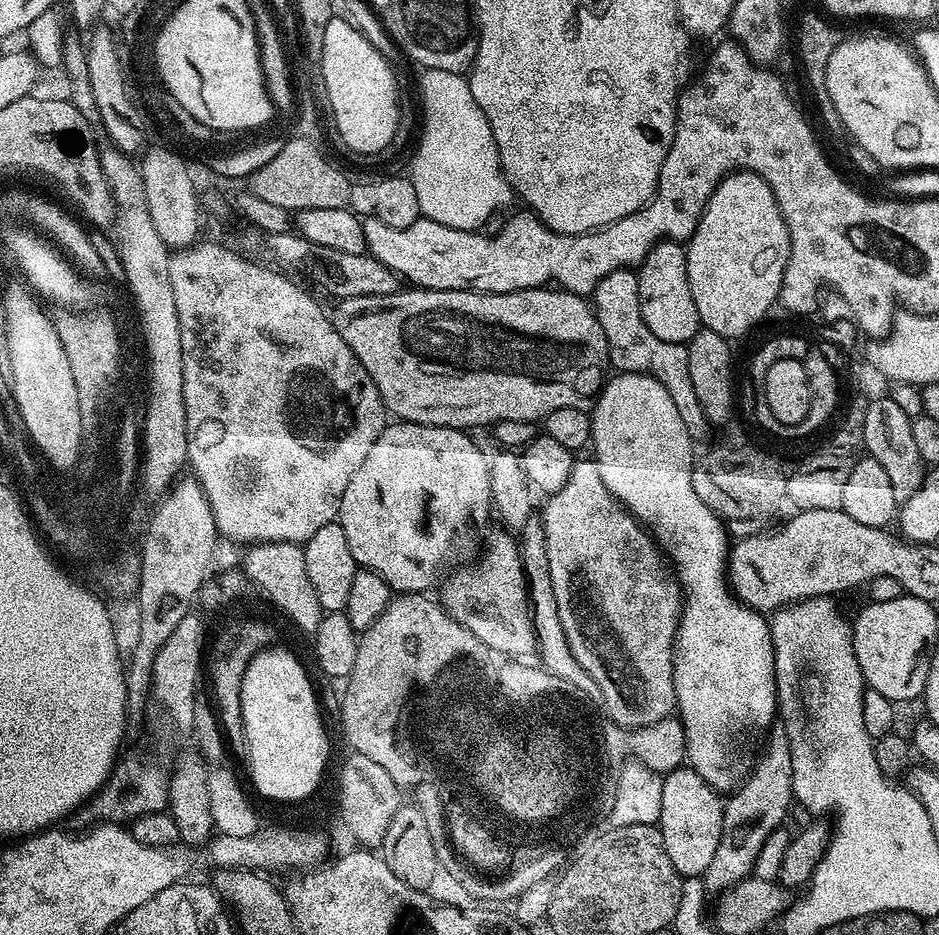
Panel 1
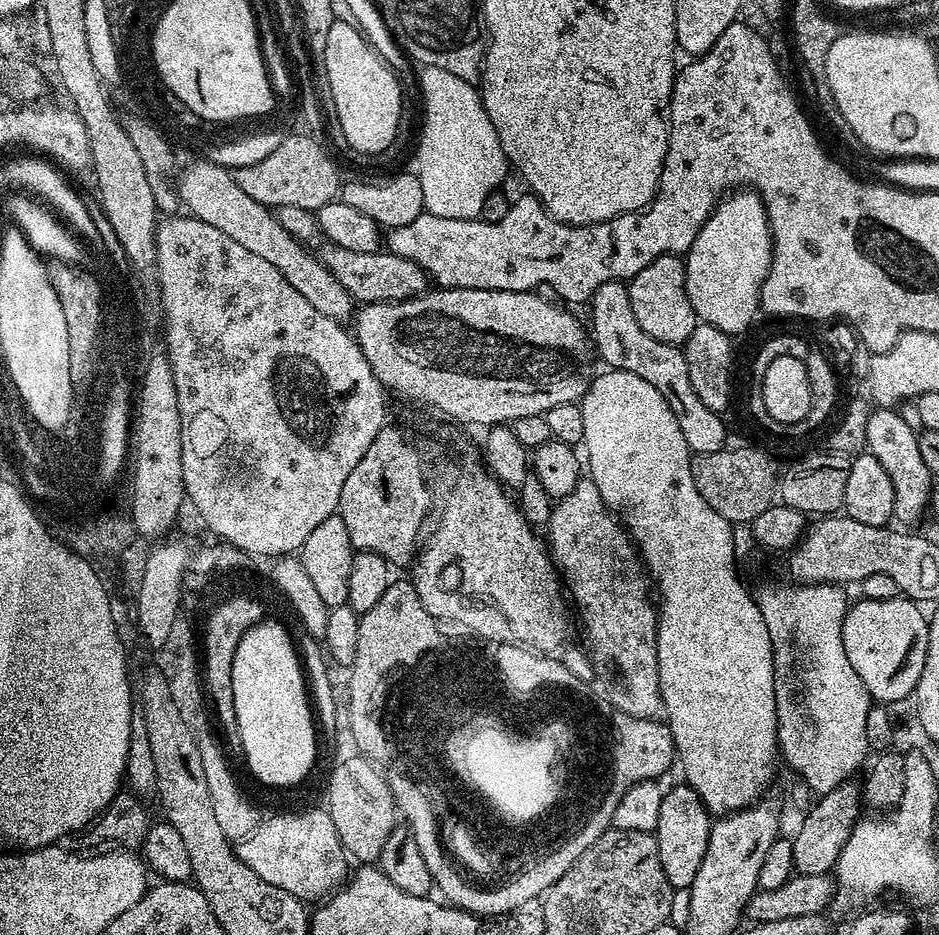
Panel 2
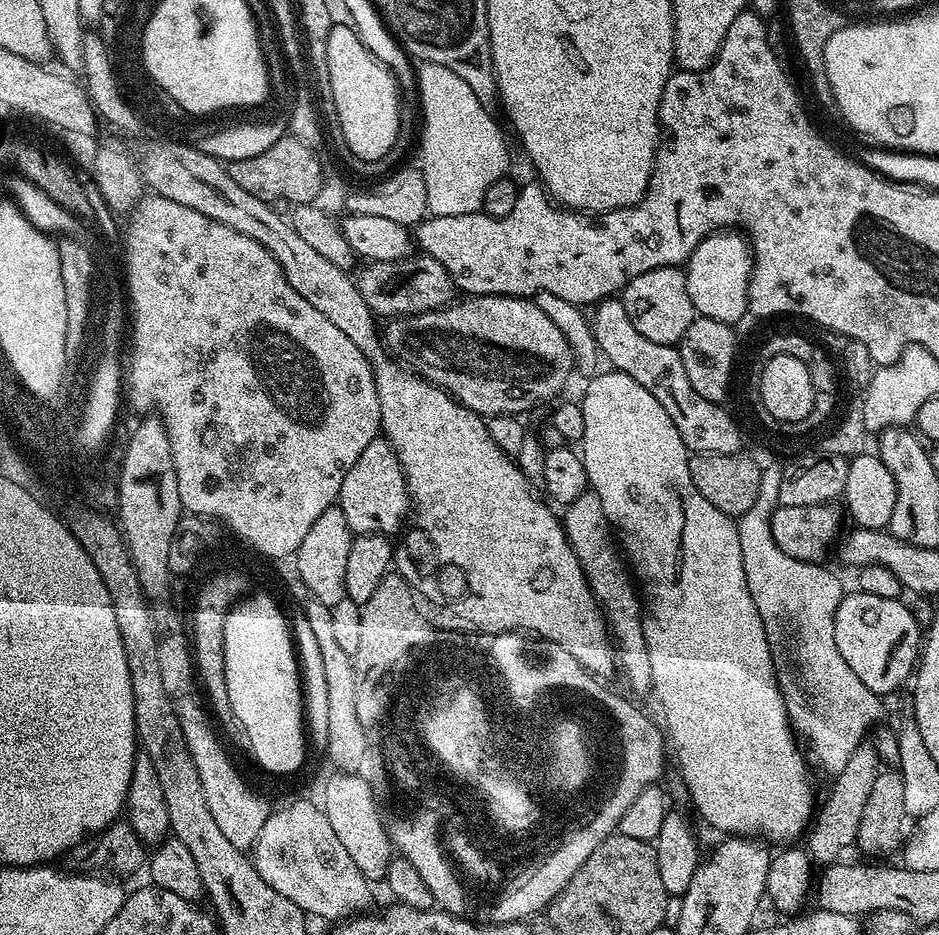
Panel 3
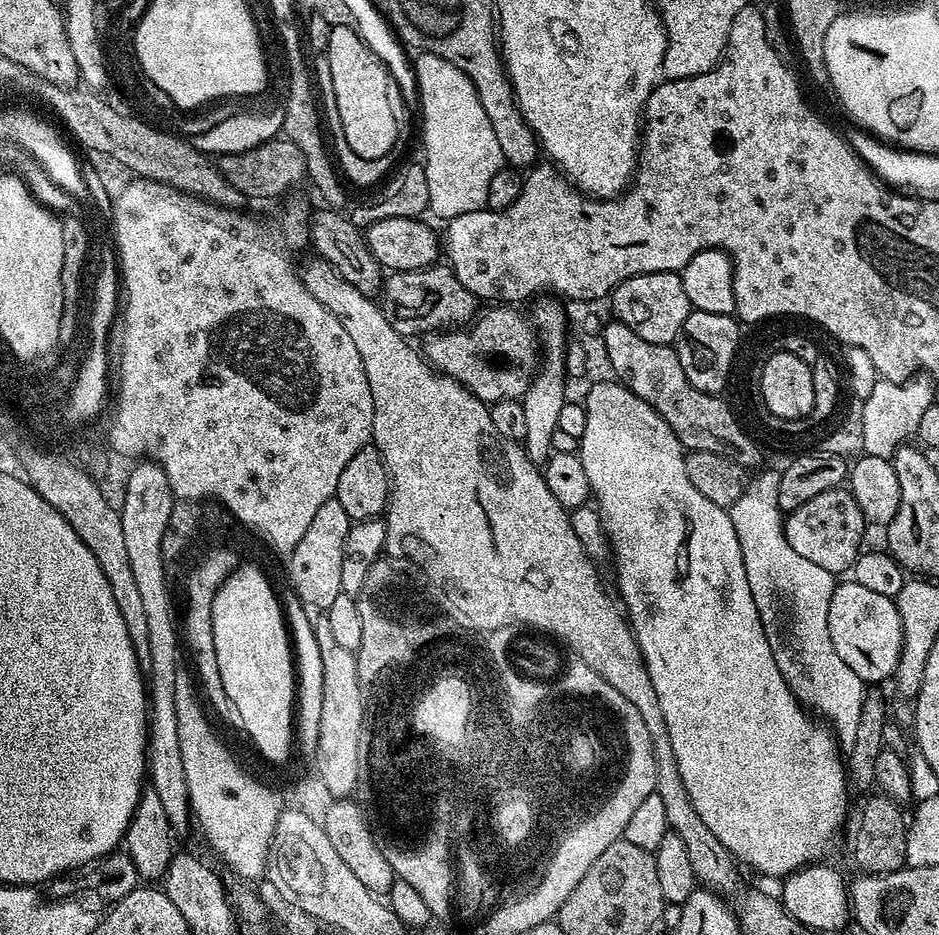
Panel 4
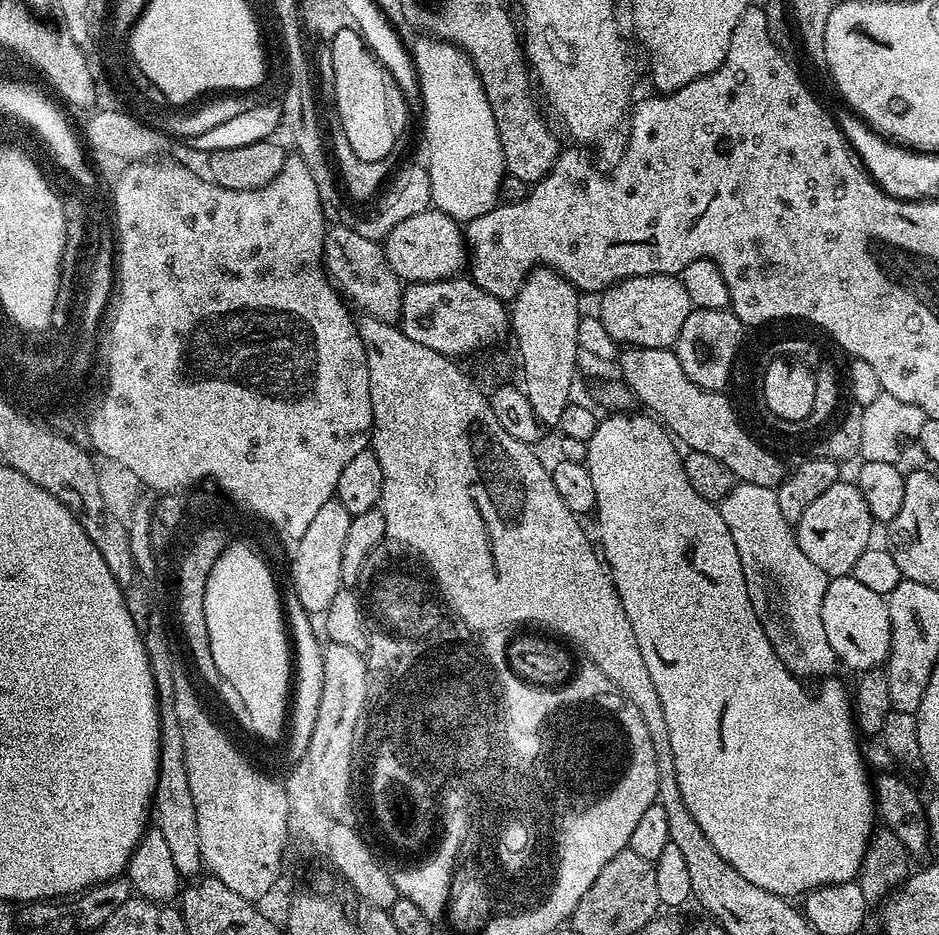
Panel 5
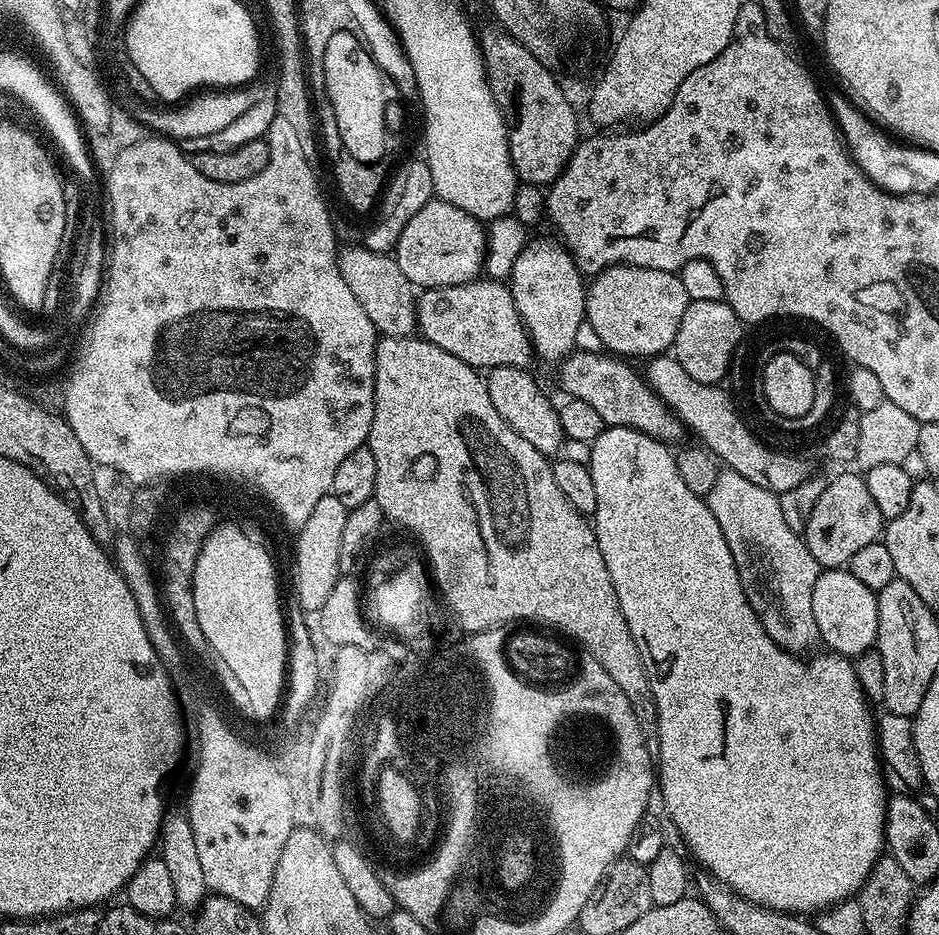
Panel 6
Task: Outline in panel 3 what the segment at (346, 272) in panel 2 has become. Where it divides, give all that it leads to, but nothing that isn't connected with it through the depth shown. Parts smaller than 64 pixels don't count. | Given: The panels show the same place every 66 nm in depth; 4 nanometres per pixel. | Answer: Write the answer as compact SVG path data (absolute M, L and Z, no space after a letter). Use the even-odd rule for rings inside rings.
M413 254L407 260L394 262L374 260L365 263L363 267L355 273L354 279L362 298L366 298L366 306L370 306L370 310L380 318L417 316L423 312L432 312L435 308L444 308L453 303L455 296L452 295L458 292L450 274L446 274L446 266L423 254Z

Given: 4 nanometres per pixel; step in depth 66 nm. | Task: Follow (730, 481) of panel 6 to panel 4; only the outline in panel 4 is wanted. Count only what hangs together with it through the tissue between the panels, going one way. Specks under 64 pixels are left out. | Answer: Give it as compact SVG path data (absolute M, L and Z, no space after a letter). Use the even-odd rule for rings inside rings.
M765 470L755 478L757 480L753 479L744 489L742 498L732 504L730 515L738 534L738 546L742 546L742 562L746 562L746 582L750 582L750 594L754 594L754 606L758 606L758 618L762 618L770 654L796 701L827 721L841 745L850 746L854 734L858 734L858 717L862 714L866 685L846 662L842 662L842 658L838 658L838 650L834 650L834 642L830 642L828 610L837 577L830 570L822 570L822 566L794 554L794 549L786 542L784 516L778 506L780 474Z

